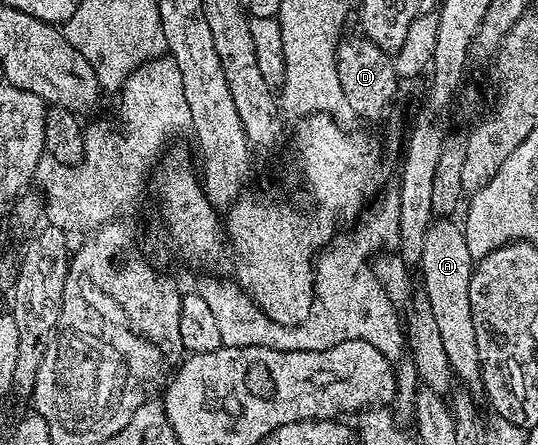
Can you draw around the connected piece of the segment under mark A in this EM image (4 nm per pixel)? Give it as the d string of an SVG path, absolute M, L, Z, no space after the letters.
M449 218L434 219L423 238L423 254L419 271L425 283L423 295L431 306L431 314L435 314L435 323L439 326L439 335L445 347L449 365L454 377L470 392L477 394L482 391L481 367L479 366L479 345L475 342L475 322L471 322L471 278L475 262L471 258L471 250L467 250L467 238L460 223L452 224Z

